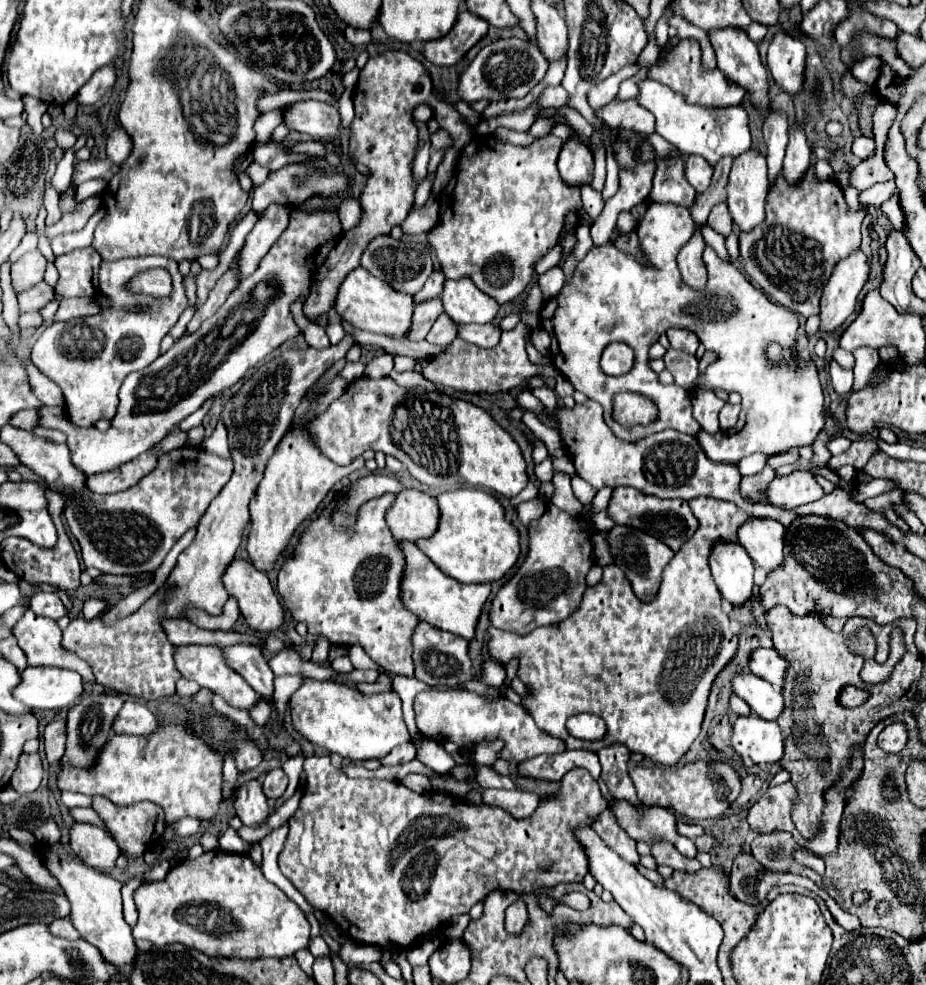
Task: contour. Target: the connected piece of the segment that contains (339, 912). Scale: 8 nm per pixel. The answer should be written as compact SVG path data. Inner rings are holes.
M307 756L303 772L307 774L305 792L295 816L289 820L291 830L279 854L279 868L307 902L327 914L347 938L379 948L383 952L381 964L391 962L391 952L415 944L421 936L441 928L451 916L469 912L473 904L495 888L533 892L535 888L551 884L581 882L587 874L587 858L579 842L571 836L571 826L591 824L591 816L607 808L597 780L585 768L573 768L563 776L559 788L563 808L547 804L547 808L537 808L535 814L525 820L515 820L501 808L485 804L471 806L441 790L417 794L401 782L353 780L335 768L329 756ZM309 822L315 846L309 862L303 862L299 840Z

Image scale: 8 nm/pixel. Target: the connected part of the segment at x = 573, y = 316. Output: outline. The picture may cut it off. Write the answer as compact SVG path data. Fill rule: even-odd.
M667 202L667 204L651 204L649 208L647 208L647 212L645 212L645 216L641 218L641 222L637 224L637 228L635 228L635 234L639 236L639 246L641 246L641 250L643 250L643 256L645 256L645 260L647 260L647 264L641 264L635 256L631 256L631 254L625 254L625 252L621 252L621 250L617 250L613 244L601 244L601 246L593 246L587 254L585 254L585 258L583 260L579 260L577 262L577 266L575 266L575 272L573 272L573 276L571 276L571 280L569 282L565 282L563 284L563 288L559 290L559 294L553 298L553 300L549 300L547 304L545 304L545 308L541 310L541 322L547 322L549 324L549 334L551 334L551 360L553 360L553 364L555 364L555 368L573 384L573 388L575 390L579 390L579 392L583 392L587 398L591 398L591 400L595 400L595 402L599 402L601 406L603 406L603 420L605 420L605 424L615 432L615 436L619 436L621 440L627 440L627 442L635 442L635 440L641 440L641 438L645 438L645 436L649 436L649 434L653 434L653 432L661 432L661 430L667 430L667 428L673 428L673 430L677 430L677 432L683 432L683 434L695 434L695 432L699 432L699 424L691 418L691 396L683 390L683 388L677 388L677 384L661 384L659 382L659 376L657 376L657 372L653 372L651 370L651 366L649 366L649 348L651 348L651 344L655 344L657 340L659 340L659 336L661 334L667 332L670 328L670 320L671 324L675 324L675 328L689 328L689 330L693 330L697 336L699 336L699 340L701 340L701 344L709 350L709 352L717 352L719 354L719 360L717 362L711 362L709 366L707 366L705 370L705 374L703 376L699 376L695 381L695 388L703 388L705 390L717 390L722 389L727 391L728 393L737 392L741 398L743 398L743 402L741 402L741 414L739 414L738 421L733 428L729 428L729 430L719 430L717 434L707 434L705 430L701 430L695 438L697 438L697 442L699 442L699 446L701 446L701 450L705 452L705 456L709 458L709 460L713 460L713 462L719 462L719 464L739 464L741 462L741 458L745 458L745 456L749 456L749 454L755 454L755 452L761 452L761 454L767 454L767 456L771 456L771 454L783 454L783 452L787 452L787 450L791 450L791 448L801 448L801 446L811 446L813 442L815 442L815 438L817 438L817 434L823 430L823 426L825 426L825 412L823 412L823 390L821 390L821 382L819 382L819 376L817 376L817 368L815 368L815 362L809 358L809 360L799 360L799 356L791 350L793 348L793 344L795 344L795 336L797 336L797 328L799 328L799 320L797 320L797 316L791 312L791 310L787 310L787 308L783 308L783 306L777 306L777 304L773 304L759 288L755 288L731 262L725 262L725 260L721 260L719 256L717 256L717 252L711 248L711 246L707 246L705 248L705 252L703 252L703 264L705 264L705 268L707 268L707 288L705 290L693 290L691 286L687 286L685 282L683 282L683 278L681 278L681 274L679 274L679 268L677 268L677 254L679 254L679 250L689 242L689 238L693 236L693 230L695 230L695 222L693 222L693 218L691 218L691 214L689 214L689 210L685 208L685 206L679 206L679 204L671 204L671 202ZM771 342L777 342L781 348L783 348L783 360L781 362L771 362L771 360L767 360L767 354L765 354L765 350L767 350L767 346L771 344ZM613 398L615 398L615 418L623 424L623 426L631 426L631 424L647 424L647 426L641 426L641 434L629 434L629 430L627 428L623 428L615 418L613 418Z

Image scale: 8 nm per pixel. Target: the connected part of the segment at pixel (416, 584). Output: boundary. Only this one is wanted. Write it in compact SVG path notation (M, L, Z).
M399 542L405 558L405 578L403 578L403 604L407 610L415 612L423 622L429 622L431 626L439 626L441 630L447 630L451 634L457 634L465 640L471 640L475 636L475 626L481 616L483 604L487 602L491 594L489 584L459 584L457 580L451 580L447 574L439 572L435 564L411 542Z

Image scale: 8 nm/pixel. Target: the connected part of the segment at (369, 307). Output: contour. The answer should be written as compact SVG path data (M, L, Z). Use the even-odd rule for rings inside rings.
M355 268L349 272L343 284L339 286L335 308L339 316L351 322L355 328L369 330L375 334L385 334L393 338L405 338L411 330L411 316L413 316L413 296L397 292L381 278L375 278L365 268Z

